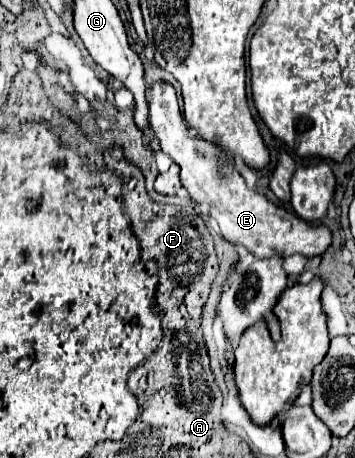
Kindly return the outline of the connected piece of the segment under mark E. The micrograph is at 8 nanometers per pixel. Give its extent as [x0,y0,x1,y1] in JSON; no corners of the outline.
[150,83,332,259]

